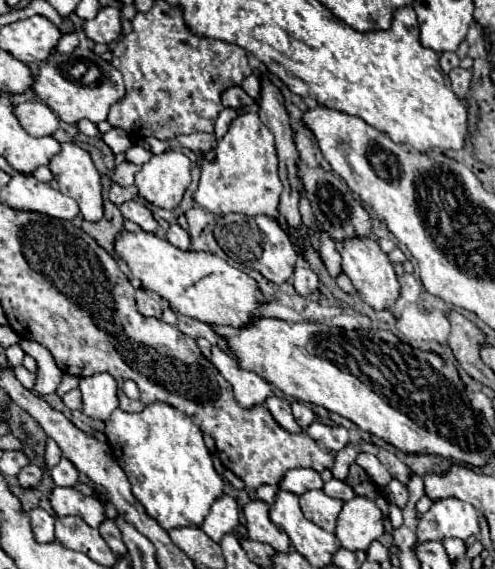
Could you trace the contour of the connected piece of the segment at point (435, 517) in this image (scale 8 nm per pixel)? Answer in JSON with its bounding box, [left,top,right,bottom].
[416,497,478,543]

